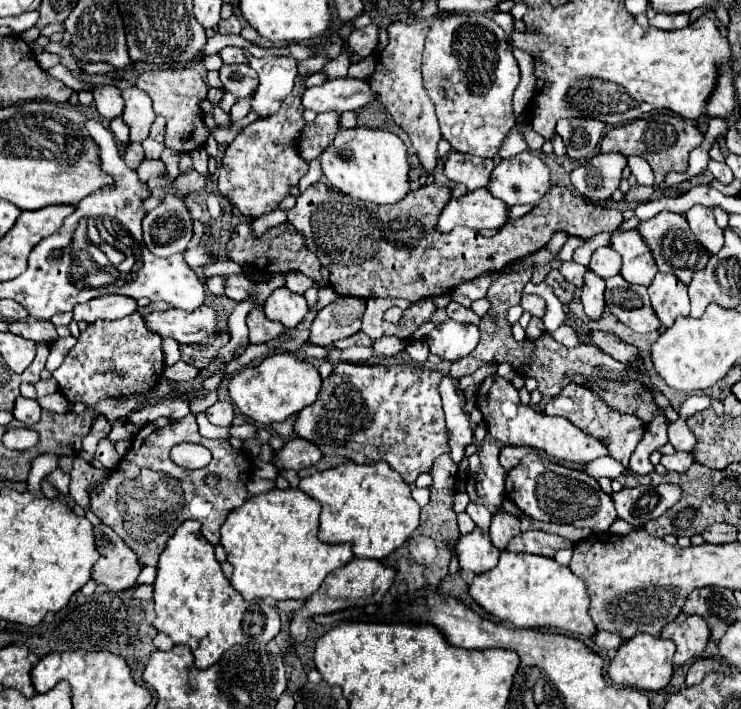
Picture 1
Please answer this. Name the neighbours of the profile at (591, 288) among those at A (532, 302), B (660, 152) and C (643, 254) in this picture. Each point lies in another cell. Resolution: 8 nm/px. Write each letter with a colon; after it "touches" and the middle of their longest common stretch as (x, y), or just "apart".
A: apart
B: apart
C: apart

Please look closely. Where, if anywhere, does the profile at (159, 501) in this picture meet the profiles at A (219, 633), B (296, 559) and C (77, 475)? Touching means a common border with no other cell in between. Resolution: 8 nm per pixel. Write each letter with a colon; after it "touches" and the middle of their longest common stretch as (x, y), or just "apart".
A: touches (178, 527)
B: touches (227, 515)
C: touches (89, 501)

